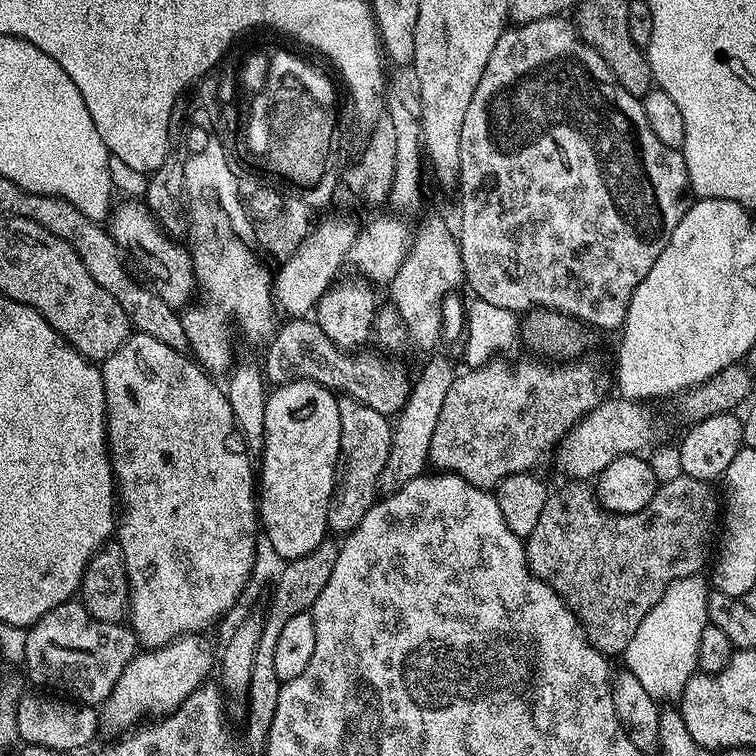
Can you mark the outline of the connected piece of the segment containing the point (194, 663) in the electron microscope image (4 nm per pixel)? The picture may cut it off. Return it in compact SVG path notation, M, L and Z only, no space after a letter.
M189 634L160 648L137 651L126 670L122 670L122 678L114 682L110 698L102 705L103 727L105 724L110 731L120 734L137 727L145 718L166 716L182 706L182 702L186 702L186 698L211 677L208 676L211 672L213 675L214 652L212 656L212 644L208 638L204 634Z

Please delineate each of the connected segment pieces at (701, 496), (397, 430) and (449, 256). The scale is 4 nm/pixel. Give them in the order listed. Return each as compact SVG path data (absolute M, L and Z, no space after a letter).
M682 475L670 482L660 484L654 498L650 498L650 502L642 510L638 510L634 514L622 514L620 516L617 512L607 512L600 505L591 483L571 478L565 479L563 482L565 484L560 484L557 488L553 487L549 491L546 502L542 506L542 514L538 517L538 523L534 525L534 530L526 538L524 549L528 559L528 569L539 580L549 584L567 602L569 610L580 619L580 627L584 630L584 637L592 643L594 648L609 658L619 657L626 650L626 646L630 646L630 638L634 638L642 618L646 618L646 614L650 614L650 610L654 610L654 602L658 602L662 598L662 594L666 594L666 590L673 582L705 571L710 560L710 553L714 548L714 537L718 532L718 496L717 493L716 496L712 493L713 485L709 481Z
M432 356L424 364L420 373L415 373L412 380L412 393L408 395L406 406L395 417L390 442L390 458L386 458L386 466L382 466L380 475L381 493L396 492L406 482L425 475L429 467L430 438L434 438L434 426L438 426L438 414L442 411L442 401L446 399L446 390L454 382L458 368L452 365L448 356Z
M434 216L417 229L407 257L398 274L389 281L391 305L403 320L409 339L422 348L432 348L443 337L442 303L464 281L460 243L457 235L440 218Z

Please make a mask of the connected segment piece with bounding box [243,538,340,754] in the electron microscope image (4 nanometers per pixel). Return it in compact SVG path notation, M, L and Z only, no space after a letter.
M325 538L318 546L314 546L314 550L310 550L310 554L302 554L302 558L287 561L283 565L284 569L272 588L268 609L262 612L262 638L258 638L258 650L254 650L254 667L250 670L250 686L246 697L248 718L244 722L243 743L249 753L263 753L270 734L270 725L274 722L274 710L278 708L278 694L282 683L274 667L278 637L290 622L290 618L312 609L318 594L326 590L326 582L330 582L330 574L334 574L334 562L338 562L340 553L340 544L332 540L335 539Z

